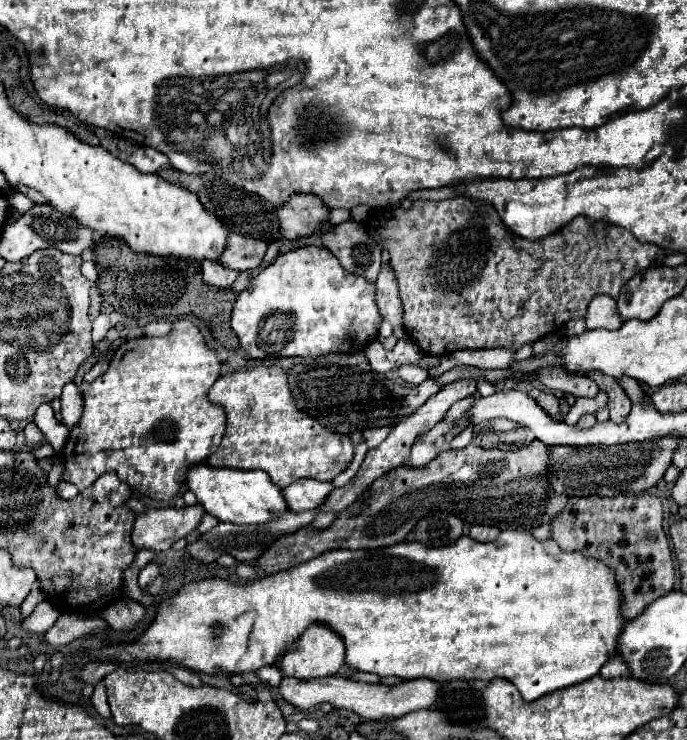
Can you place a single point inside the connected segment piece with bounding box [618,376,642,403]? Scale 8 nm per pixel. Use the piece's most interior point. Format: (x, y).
(631, 387)

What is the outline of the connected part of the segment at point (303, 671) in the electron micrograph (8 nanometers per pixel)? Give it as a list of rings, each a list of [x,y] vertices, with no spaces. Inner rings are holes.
[[[314,623],[296,641],[296,647],[282,657],[282,675],[296,679],[336,675],[344,659],[346,647],[342,637],[328,625]]]

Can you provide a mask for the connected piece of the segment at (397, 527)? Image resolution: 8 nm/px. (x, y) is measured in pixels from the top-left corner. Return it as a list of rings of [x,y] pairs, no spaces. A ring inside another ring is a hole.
[[[532,441],[530,445],[518,449],[518,451],[500,451],[500,449],[482,449],[468,445],[464,449],[450,449],[442,451],[434,461],[430,461],[424,467],[398,467],[392,469],[390,473],[384,473],[378,477],[378,481],[372,483],[370,487],[370,499],[362,509],[350,515],[348,509],[336,515],[336,521],[328,529],[314,529],[312,525],[298,529],[296,533],[282,535],[264,555],[258,559],[258,565],[268,573],[280,573],[284,569],[290,569],[294,565],[300,565],[308,559],[318,557],[320,553],[328,549],[378,549],[378,547],[390,547],[396,543],[402,543],[406,535],[414,529],[414,525],[432,513],[434,509],[442,509],[448,513],[458,515],[464,523],[484,523],[484,525],[496,525],[500,529],[534,529],[542,523],[550,523],[564,507],[568,497],[566,495],[556,495],[554,489],[550,489],[548,483],[548,459],[550,459],[550,447],[542,445],[540,441]],[[540,483],[540,493],[534,495],[532,485]]]

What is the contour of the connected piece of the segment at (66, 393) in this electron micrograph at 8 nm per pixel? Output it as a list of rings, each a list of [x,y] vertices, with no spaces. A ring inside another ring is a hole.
[[[70,382],[64,387],[60,401],[62,423],[64,423],[68,429],[72,429],[72,427],[80,421],[80,415],[82,415],[82,397],[78,389],[76,389],[74,382]]]

